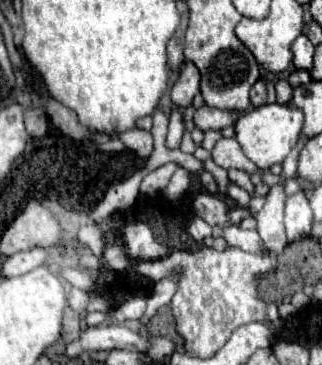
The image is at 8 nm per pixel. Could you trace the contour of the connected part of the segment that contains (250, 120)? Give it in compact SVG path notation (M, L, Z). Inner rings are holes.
M264 104L260 108L250 108L236 122L236 140L240 142L244 154L258 166L272 166L284 162L290 150L296 146L304 126L304 114L298 108L282 106L282 104Z

